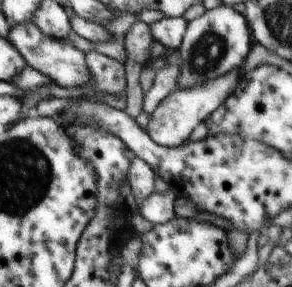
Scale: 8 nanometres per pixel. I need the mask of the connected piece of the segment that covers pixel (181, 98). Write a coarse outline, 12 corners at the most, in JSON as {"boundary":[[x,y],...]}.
{"boundary":[[235,71],[175,89],[148,116],[155,144],[178,147],[232,93]]}

